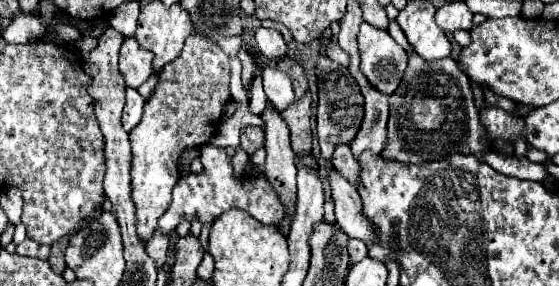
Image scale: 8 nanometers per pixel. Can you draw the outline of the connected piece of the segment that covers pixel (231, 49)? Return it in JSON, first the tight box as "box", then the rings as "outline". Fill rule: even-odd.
{"box":[218,33,246,57],"outline":[[[244,33],[244,35],[238,35],[238,37],[230,37],[230,39],[220,39],[218,45],[220,45],[220,49],[222,49],[228,57],[238,57],[238,51],[240,51],[242,45],[244,45],[244,37],[246,37],[246,33]]]}

